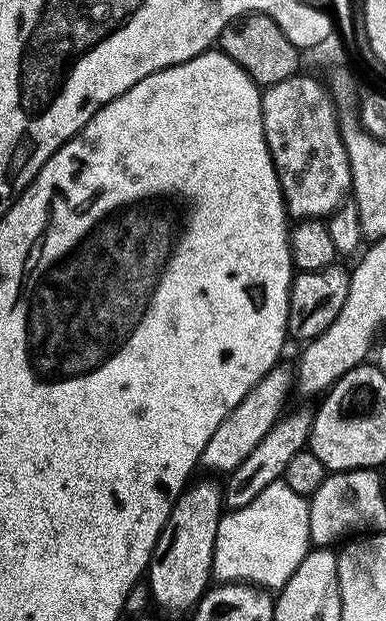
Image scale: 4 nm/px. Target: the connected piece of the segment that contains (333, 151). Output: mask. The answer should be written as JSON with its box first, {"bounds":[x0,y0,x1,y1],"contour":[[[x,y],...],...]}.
{"bounds":[261,75,353,219],"contour":[[[298,75],[283,79],[283,83],[264,86],[261,89],[261,122],[290,218],[325,219],[338,207],[346,204],[353,188],[353,180],[347,151],[341,138],[343,126],[337,119],[333,98],[322,82],[320,85],[313,77]]]}

